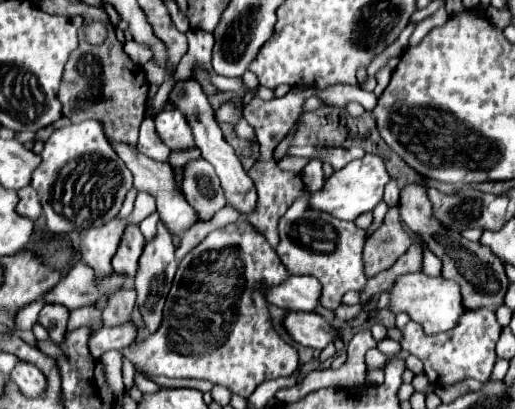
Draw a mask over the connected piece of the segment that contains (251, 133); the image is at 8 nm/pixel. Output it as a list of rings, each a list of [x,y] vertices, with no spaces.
[[[241,113],[239,121],[237,121],[237,125],[235,125],[235,133],[237,133],[239,139],[245,139],[245,141],[249,141],[249,143],[255,143],[255,141],[257,141],[257,139],[255,139],[255,129],[247,123],[247,119],[243,117],[243,113]]]

